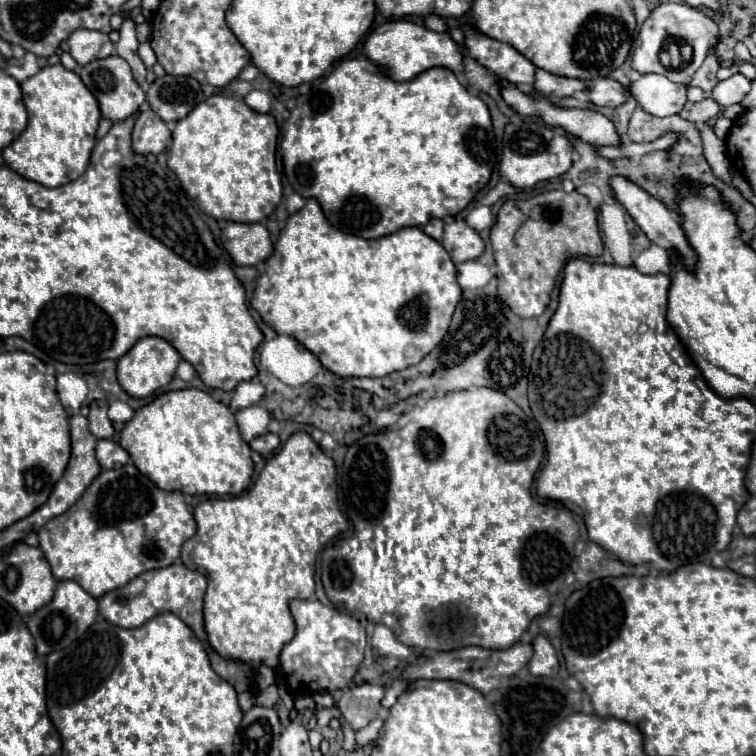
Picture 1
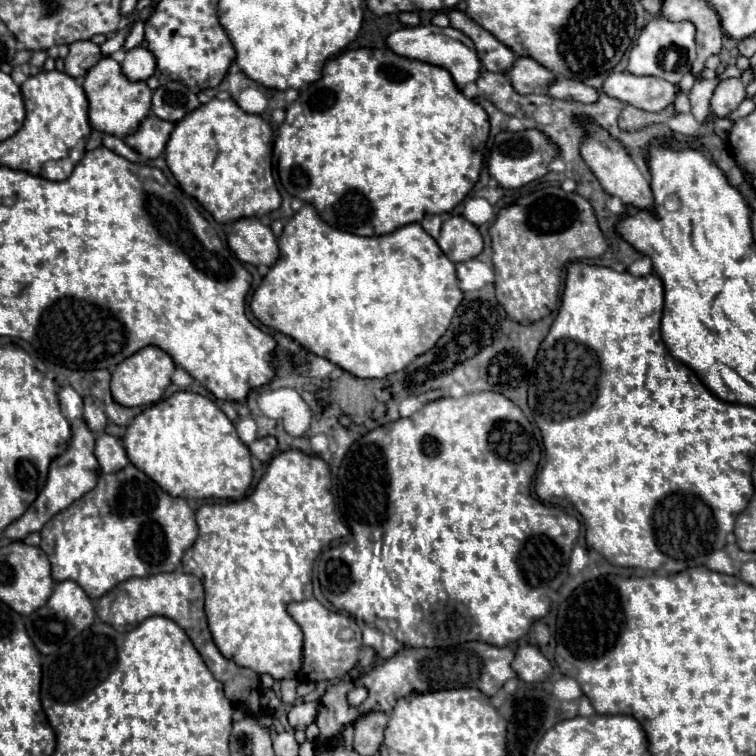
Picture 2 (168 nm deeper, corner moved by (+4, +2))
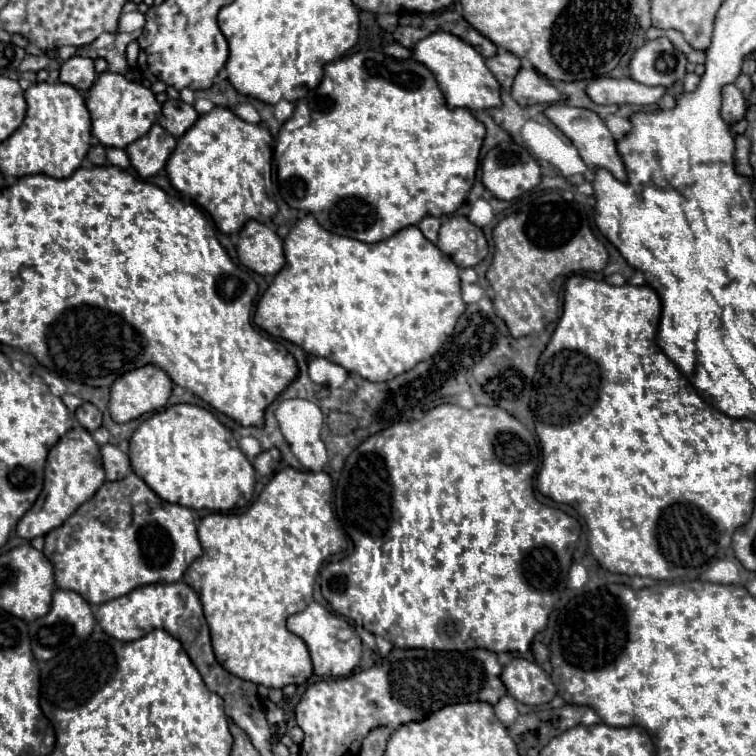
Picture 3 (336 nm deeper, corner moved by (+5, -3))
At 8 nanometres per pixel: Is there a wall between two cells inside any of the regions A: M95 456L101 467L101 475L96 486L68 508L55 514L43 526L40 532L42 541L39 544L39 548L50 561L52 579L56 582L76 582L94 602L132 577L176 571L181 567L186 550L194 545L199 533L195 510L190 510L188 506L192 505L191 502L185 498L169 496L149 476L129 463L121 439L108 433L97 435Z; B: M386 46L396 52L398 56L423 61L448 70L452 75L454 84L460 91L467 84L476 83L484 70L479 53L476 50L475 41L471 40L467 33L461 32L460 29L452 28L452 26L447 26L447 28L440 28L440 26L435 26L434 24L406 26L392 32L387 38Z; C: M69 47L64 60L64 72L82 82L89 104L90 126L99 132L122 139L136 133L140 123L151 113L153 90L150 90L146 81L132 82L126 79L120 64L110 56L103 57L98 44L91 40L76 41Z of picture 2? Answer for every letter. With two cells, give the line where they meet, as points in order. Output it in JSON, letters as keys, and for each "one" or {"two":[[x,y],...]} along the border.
{"A":{"two":[[128,462],[117,471],[101,473]]},"B":"one","C":{"two":[[102,56],[85,74],[82,81]]}}

